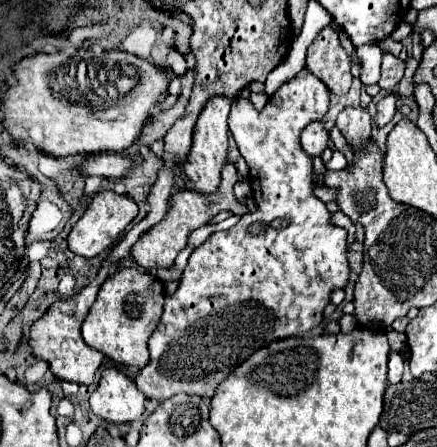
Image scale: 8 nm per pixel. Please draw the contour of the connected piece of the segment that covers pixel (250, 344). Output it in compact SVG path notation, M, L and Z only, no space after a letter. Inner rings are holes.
M307 67L301 69L291 81L281 85L261 111L257 111L251 101L243 97L233 99L229 131L233 133L237 147L249 165L249 179L253 197L257 201L257 211L243 215L235 227L217 231L203 245L199 245L189 257L179 281L179 289L165 297L161 323L149 337L151 359L135 377L137 389L141 389L147 399L163 403L175 393L211 399L219 383L225 381L231 371L247 361L247 357L251 357L257 349L317 327L323 321L323 309L329 303L331 291L347 285L351 273L347 257L347 231L331 223L331 211L313 195L313 157L307 157L299 145L301 131L311 121L323 119L327 107L329 89ZM273 219L287 219L289 225L283 229L269 227L261 235L247 233L247 227L253 221L271 223Z

